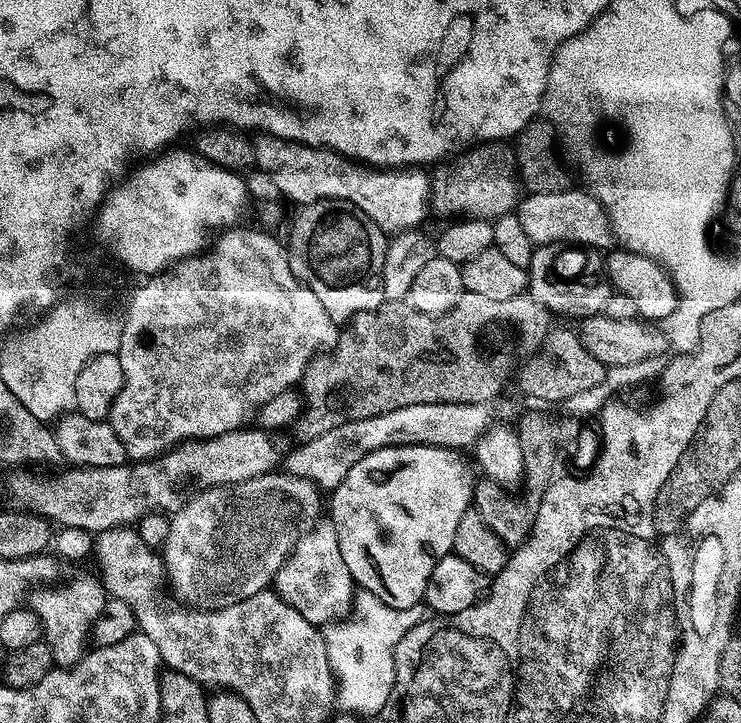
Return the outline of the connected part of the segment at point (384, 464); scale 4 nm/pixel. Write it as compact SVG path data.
M393 444L390 448L374 450L366 454L354 466L350 466L350 474L342 478L337 488L331 489L332 513L330 519L334 530L338 530L338 550L342 550L342 559L346 562L346 570L350 570L353 585L359 586L363 591L374 594L374 598L382 598L386 606L391 608L409 608L421 603L424 591L430 582L430 574L434 566L442 557L452 552L454 534L458 530L458 522L462 520L462 514L466 514L473 507L472 489L474 487L474 476L468 473L466 465L460 461L461 453L451 448L435 448L429 444Z

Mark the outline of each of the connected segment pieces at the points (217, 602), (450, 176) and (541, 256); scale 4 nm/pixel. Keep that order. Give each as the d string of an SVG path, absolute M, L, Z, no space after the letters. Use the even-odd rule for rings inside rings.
M273 470L225 488L210 488L186 501L179 513L171 517L169 536L162 545L162 564L167 579L184 592L189 609L202 612L234 606L254 594L265 591L275 581L278 570L288 560L294 546L309 527L321 519L321 491L309 480Z
M489 142L469 147L460 155L447 161L448 169L435 169L434 191L430 196L431 211L447 218L469 220L493 221L509 215L518 203L518 169L513 149L504 142Z
M555 244L533 247L532 257L526 269L528 273L527 295L532 296L534 302L541 304L553 317L576 316L575 318L583 318L601 315L606 302L614 295L614 289L602 271L601 257L596 254L585 255L588 257L584 260L584 269L573 280L563 280L556 273L554 264L556 252L558 252L558 248Z

